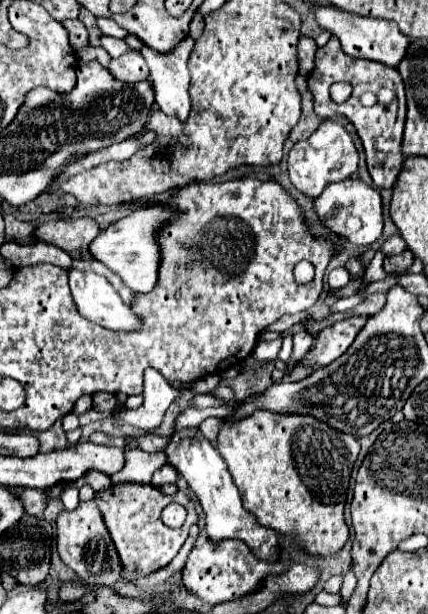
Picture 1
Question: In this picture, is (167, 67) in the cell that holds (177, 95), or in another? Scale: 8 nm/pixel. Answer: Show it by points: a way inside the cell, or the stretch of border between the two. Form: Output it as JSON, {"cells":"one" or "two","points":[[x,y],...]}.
{"cells":"one","points":[[170,81]]}

